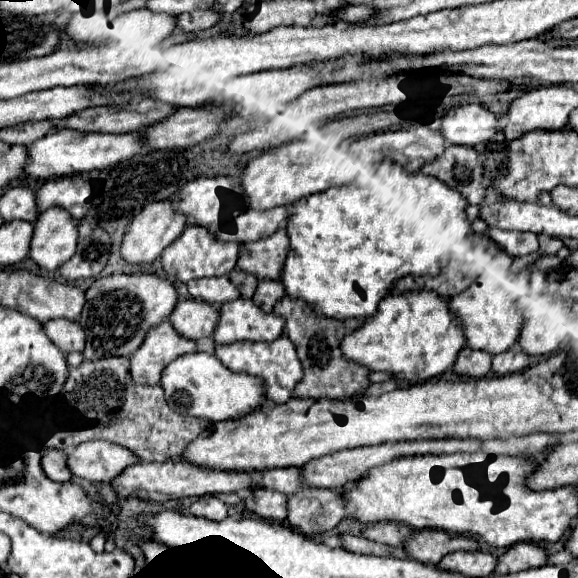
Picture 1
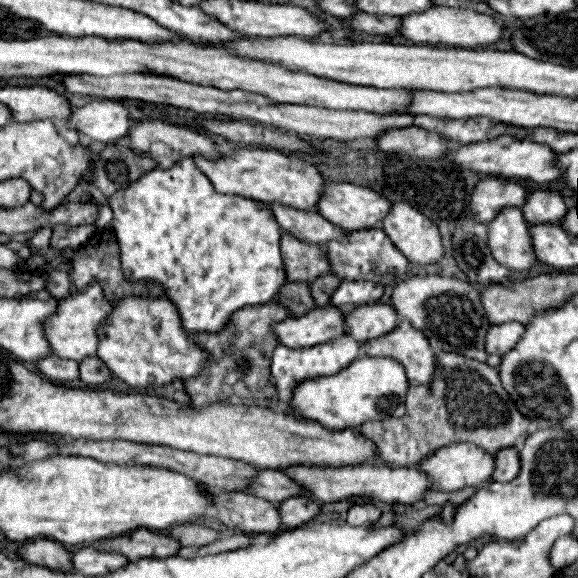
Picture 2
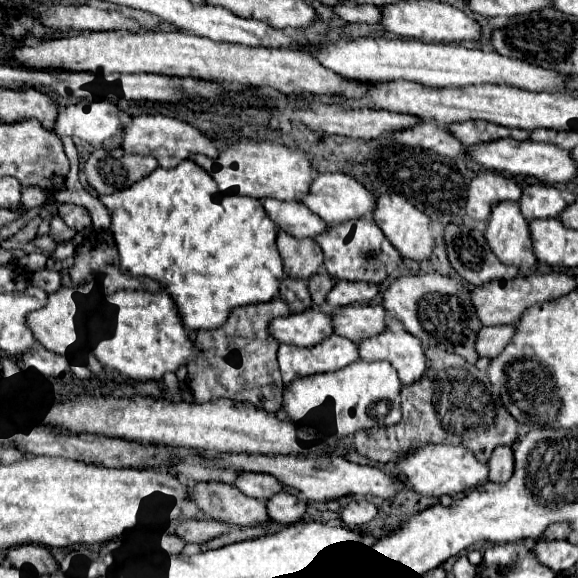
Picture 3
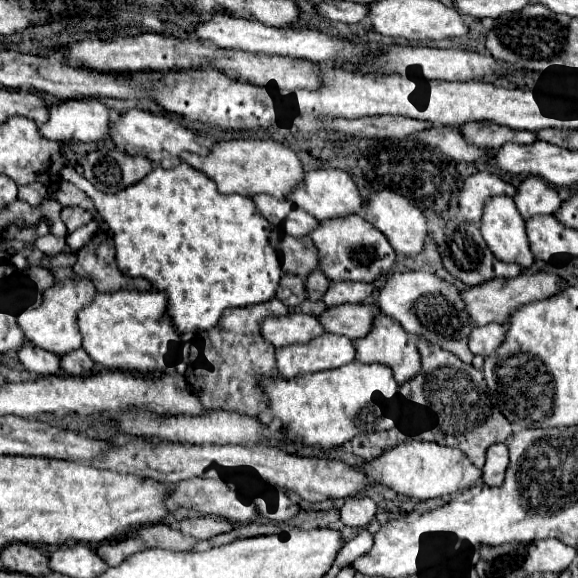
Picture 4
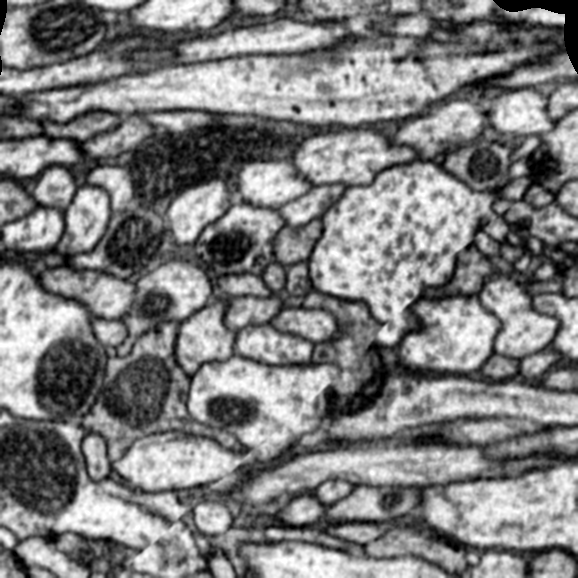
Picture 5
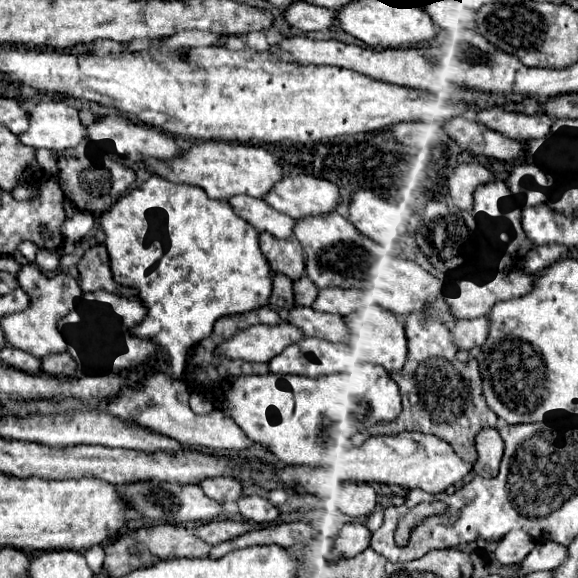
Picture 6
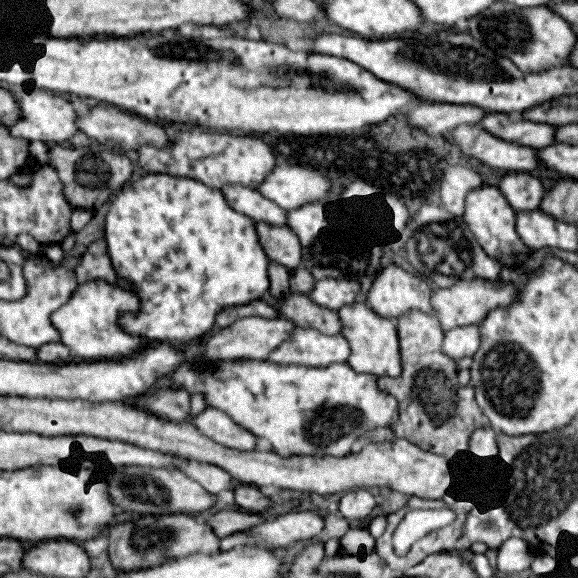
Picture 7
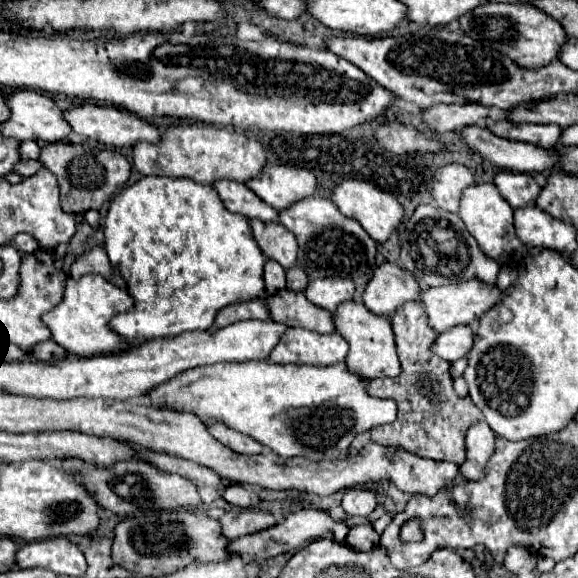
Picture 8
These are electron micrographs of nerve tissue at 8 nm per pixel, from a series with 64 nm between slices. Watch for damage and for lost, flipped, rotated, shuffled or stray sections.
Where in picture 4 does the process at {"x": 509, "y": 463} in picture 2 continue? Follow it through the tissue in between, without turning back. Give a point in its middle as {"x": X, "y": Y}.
{"x": 496, "y": 457}

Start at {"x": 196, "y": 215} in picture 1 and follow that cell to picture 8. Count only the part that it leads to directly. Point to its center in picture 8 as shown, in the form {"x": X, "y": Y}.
{"x": 279, "y": 186}

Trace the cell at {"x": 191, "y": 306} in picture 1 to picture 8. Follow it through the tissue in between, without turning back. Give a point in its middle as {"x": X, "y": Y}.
{"x": 291, "y": 308}

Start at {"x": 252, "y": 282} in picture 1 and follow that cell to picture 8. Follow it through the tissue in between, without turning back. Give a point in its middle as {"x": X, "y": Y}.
{"x": 297, "y": 278}

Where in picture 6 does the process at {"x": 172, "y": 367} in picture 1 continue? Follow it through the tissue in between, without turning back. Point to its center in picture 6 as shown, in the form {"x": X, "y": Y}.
{"x": 303, "y": 421}

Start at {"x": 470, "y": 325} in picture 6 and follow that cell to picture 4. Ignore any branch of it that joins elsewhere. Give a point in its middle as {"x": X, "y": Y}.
{"x": 484, "y": 340}

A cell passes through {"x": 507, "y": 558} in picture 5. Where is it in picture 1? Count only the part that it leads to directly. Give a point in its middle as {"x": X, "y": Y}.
{"x": 481, "y": 564}

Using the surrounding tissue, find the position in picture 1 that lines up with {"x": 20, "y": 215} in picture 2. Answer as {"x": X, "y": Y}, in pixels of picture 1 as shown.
{"x": 567, "y": 219}

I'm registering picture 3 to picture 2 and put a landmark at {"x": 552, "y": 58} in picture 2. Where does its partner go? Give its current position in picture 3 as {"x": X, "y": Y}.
{"x": 541, "y": 59}

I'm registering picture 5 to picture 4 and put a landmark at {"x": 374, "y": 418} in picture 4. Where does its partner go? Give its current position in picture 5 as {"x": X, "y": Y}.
{"x": 212, "y": 411}

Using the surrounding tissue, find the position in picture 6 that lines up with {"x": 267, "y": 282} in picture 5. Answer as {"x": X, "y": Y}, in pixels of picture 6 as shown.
{"x": 317, "y": 297}

